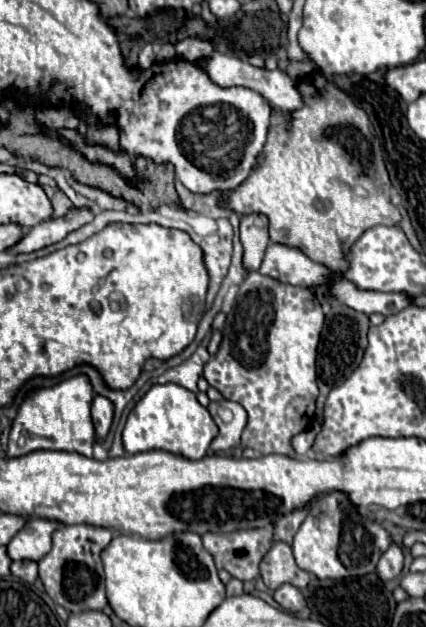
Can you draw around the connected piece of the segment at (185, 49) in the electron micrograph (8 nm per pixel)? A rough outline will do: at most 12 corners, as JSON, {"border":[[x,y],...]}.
{"border":[[190,37],[176,44],[176,56],[188,62],[212,54],[208,39]]}

